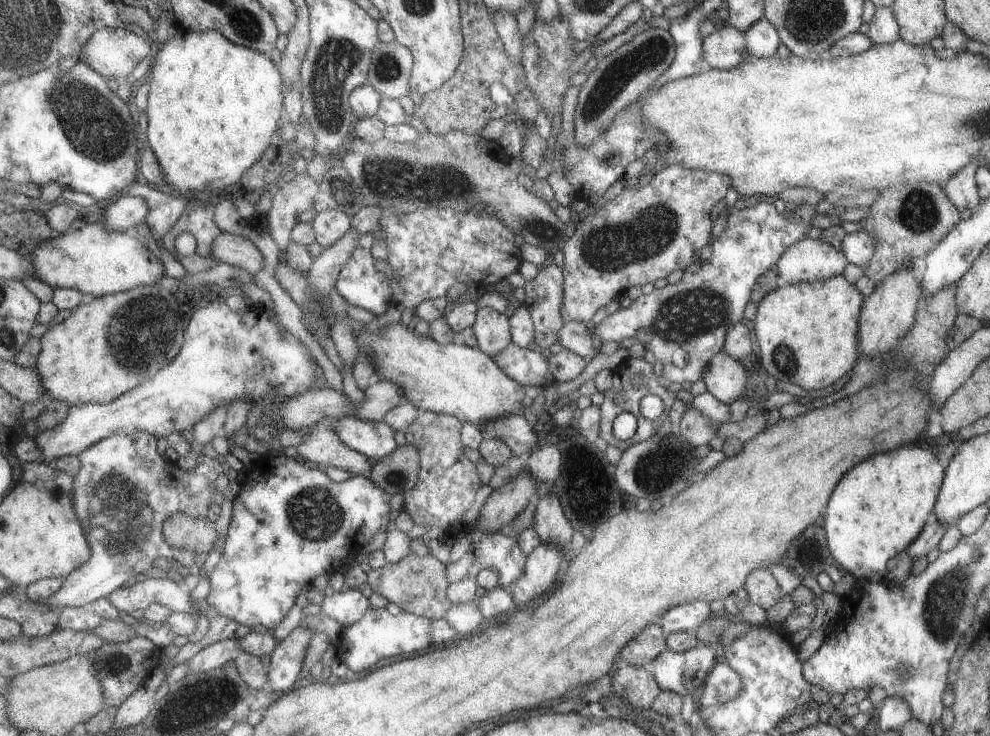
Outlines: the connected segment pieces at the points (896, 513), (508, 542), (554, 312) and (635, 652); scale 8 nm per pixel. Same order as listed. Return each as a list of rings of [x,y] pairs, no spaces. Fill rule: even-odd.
[[[907,443],[906,445],[882,453],[872,454],[871,457],[867,457],[865,460],[857,462],[857,466],[853,466],[851,470],[847,470],[847,474],[837,482],[837,486],[833,488],[833,492],[831,492],[829,500],[827,500],[827,506],[825,506],[823,514],[821,514],[822,529],[832,559],[838,566],[841,566],[843,570],[847,570],[849,574],[853,575],[855,579],[885,579],[887,573],[885,564],[887,560],[899,554],[901,550],[905,550],[921,532],[922,526],[925,526],[926,521],[931,519],[932,508],[935,504],[943,475],[944,468],[941,467],[941,464],[937,461],[937,456],[933,455],[930,450],[919,447],[919,444]]]
[[[501,531],[487,535],[479,539],[474,539],[468,551],[458,561],[447,565],[447,578],[449,582],[457,582],[465,577],[477,578],[479,572],[483,570],[495,571],[499,576],[499,584],[504,589],[511,589],[516,584],[519,577],[524,576],[525,565],[528,556],[521,548],[520,542],[516,538],[511,538]]]
[[[547,265],[542,268],[538,275],[526,281],[524,304],[531,311],[532,319],[536,328],[535,342],[543,348],[551,348],[559,340],[559,331],[565,326],[566,320],[562,315],[564,301],[564,272],[562,267]]]
[[[654,623],[636,634],[636,637],[621,649],[620,654],[626,664],[650,667],[650,664],[667,648],[667,636],[663,628]]]

